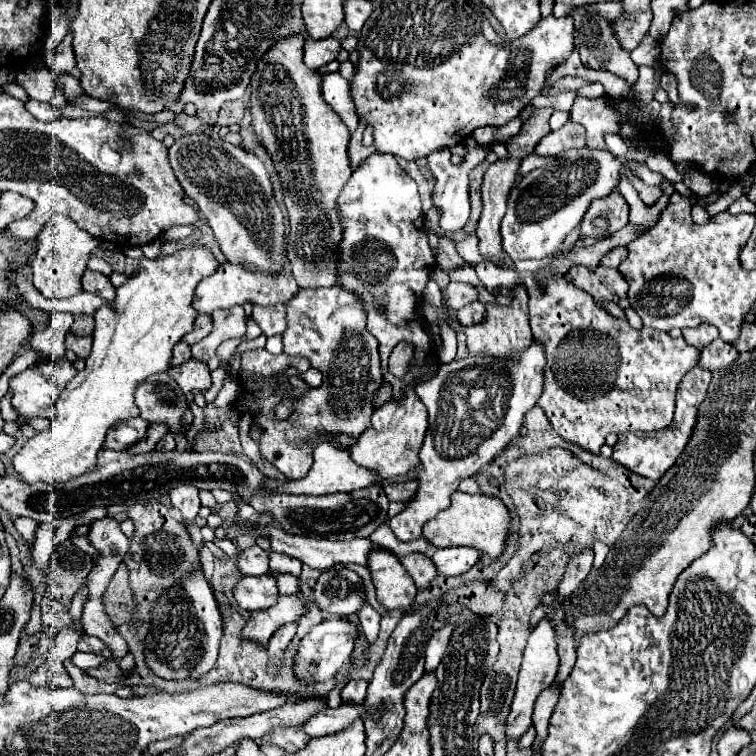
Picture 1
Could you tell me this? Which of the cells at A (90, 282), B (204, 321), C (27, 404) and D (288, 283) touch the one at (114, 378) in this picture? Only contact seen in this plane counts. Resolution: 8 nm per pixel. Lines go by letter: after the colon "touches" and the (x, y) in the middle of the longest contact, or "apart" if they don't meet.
A: touches (114, 298)
B: touches (193, 328)
C: touches (56, 403)
D: touches (196, 287)

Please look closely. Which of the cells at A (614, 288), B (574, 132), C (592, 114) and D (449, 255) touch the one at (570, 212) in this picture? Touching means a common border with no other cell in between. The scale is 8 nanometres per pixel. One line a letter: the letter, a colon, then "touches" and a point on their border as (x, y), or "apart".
A: apart
B: touches (569, 149)
C: touches (594, 147)
D: apart

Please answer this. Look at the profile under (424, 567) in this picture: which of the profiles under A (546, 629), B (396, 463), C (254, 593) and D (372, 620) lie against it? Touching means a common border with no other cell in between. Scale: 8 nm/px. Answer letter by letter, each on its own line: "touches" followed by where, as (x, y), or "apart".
A: apart
B: apart
C: apart
D: apart

